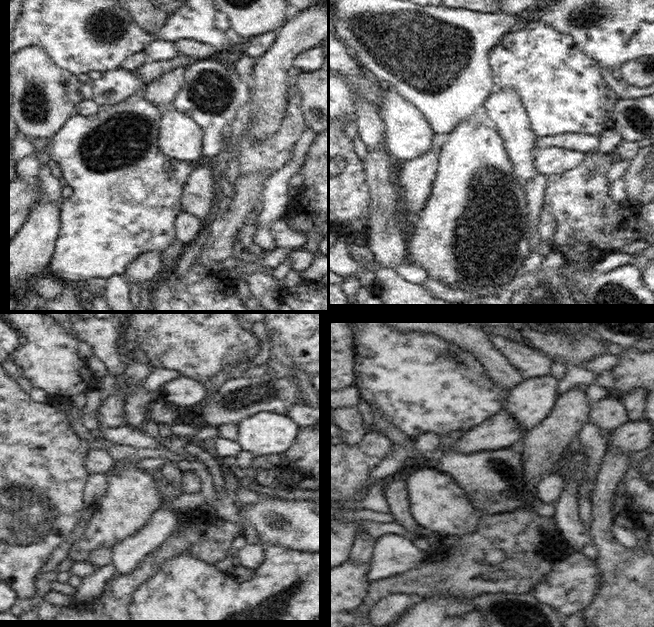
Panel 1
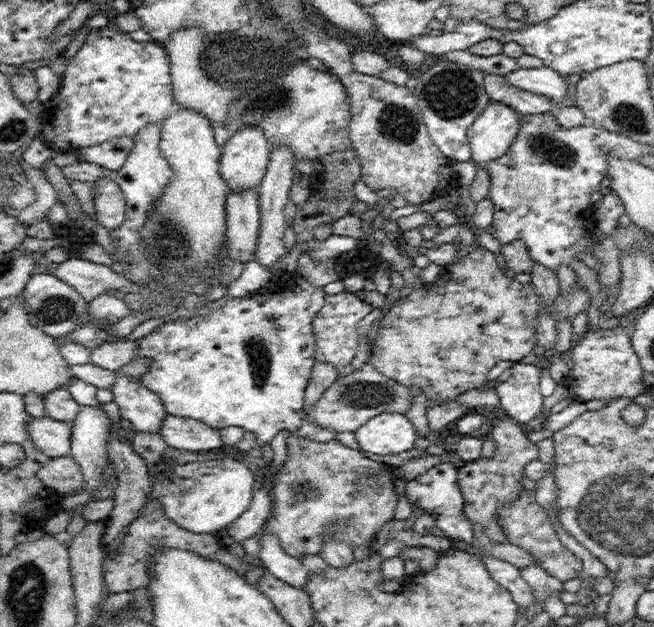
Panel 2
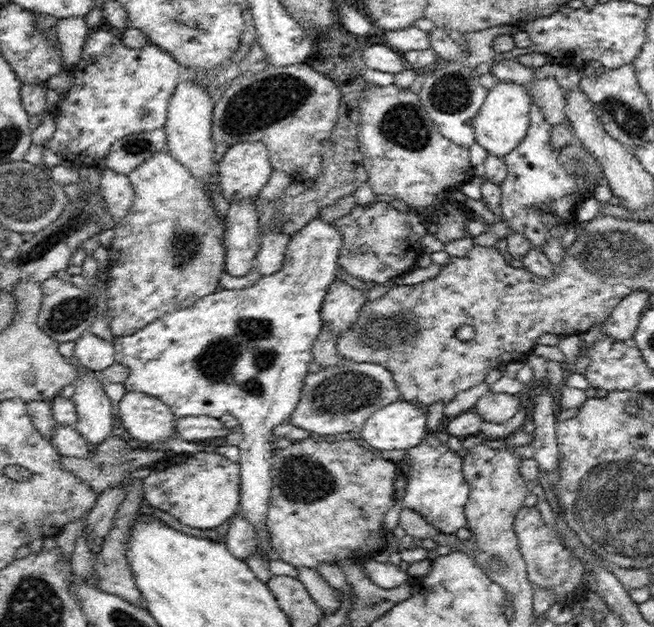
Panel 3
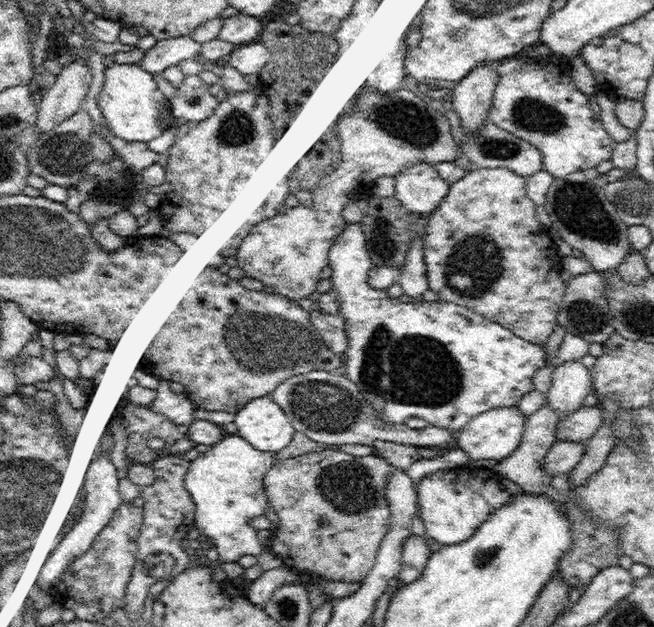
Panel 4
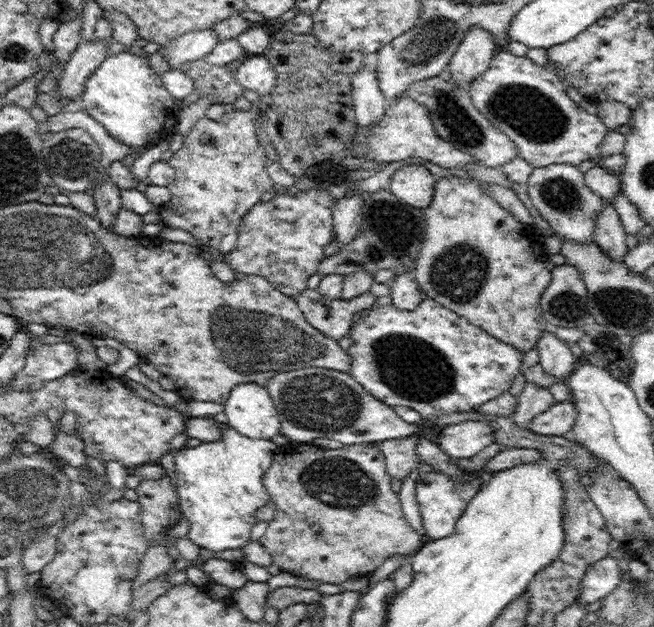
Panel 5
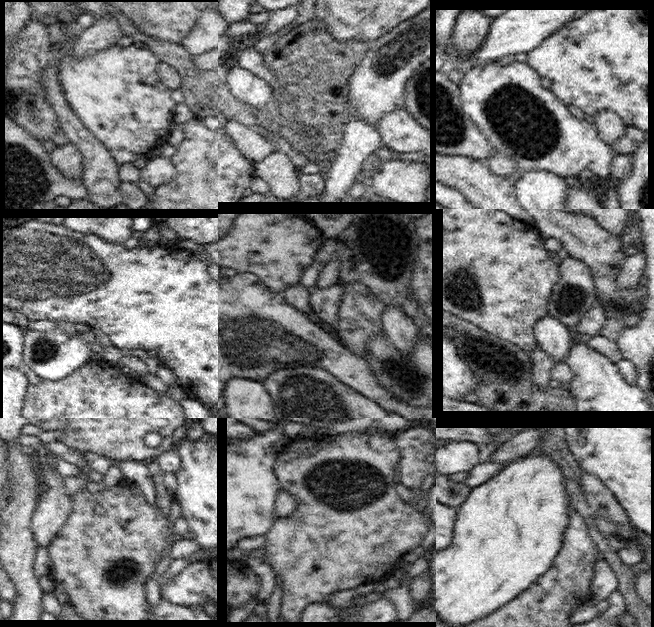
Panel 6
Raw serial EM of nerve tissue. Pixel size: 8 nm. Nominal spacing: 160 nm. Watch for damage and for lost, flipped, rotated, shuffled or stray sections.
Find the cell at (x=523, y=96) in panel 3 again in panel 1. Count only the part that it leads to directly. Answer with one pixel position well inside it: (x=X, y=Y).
(x=180, y=137)

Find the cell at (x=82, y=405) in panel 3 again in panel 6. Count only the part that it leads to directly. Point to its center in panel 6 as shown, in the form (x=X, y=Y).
(x=553, y=337)

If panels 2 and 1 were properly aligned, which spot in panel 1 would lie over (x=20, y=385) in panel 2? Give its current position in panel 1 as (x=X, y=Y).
(x=637, y=394)

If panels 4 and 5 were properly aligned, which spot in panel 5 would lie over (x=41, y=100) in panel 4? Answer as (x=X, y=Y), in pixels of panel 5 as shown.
(x=47, y=104)

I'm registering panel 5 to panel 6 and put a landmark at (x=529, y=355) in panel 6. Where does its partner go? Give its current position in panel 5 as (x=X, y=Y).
(x=522, y=356)

